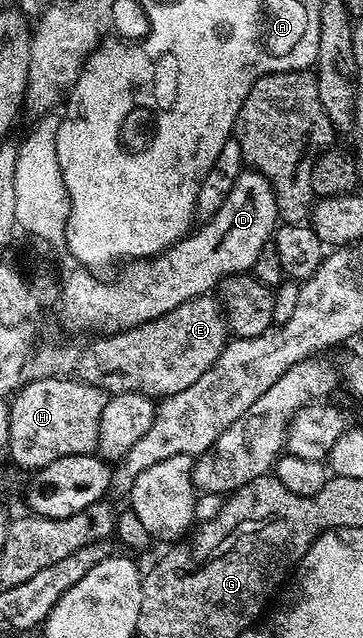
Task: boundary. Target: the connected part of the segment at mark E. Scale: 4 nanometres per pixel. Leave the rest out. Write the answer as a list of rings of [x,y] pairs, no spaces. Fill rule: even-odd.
[[[214,294],[193,297],[170,313],[136,328],[103,335],[103,340],[85,347],[77,375],[107,394],[142,392],[151,398],[167,398],[188,389],[225,350],[228,343],[226,313]],[[166,348],[166,356],[154,352]]]

